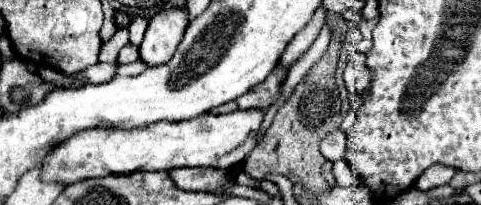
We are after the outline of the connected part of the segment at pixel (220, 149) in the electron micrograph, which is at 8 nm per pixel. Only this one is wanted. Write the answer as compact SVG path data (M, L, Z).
M235 110L229 114L201 114L189 122L159 122L137 130L85 130L77 138L69 138L65 146L57 146L45 158L45 178L73 184L85 178L99 178L109 174L169 171L183 166L227 170L245 160L257 146L257 136L263 122L263 110Z

